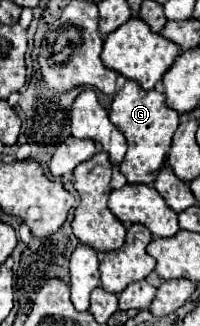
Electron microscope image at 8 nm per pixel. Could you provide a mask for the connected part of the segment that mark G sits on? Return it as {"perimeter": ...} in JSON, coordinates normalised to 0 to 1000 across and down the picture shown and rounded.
{"perimeter":[[[630,245],[620,270],[580,282],[550,319],[550,368],[580,380],[630,429],[640,429],[640,466],[610,491],[600,528],[630,540],[650,564],[760,564],[800,528],[800,515],[830,497],[830,472],[850,460],[860,417],[890,393],[890,344],[860,344],[840,319],[820,319],[820,282],[760,270],[720,282],[700,258],[670,245]]]}

